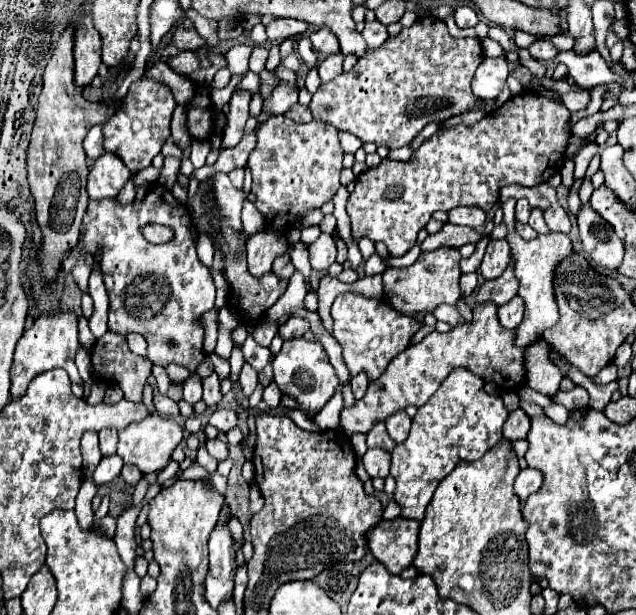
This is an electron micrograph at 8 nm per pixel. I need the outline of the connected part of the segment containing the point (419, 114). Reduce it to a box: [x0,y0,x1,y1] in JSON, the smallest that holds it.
[309,17,483,149]

